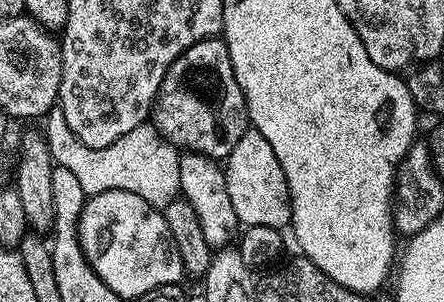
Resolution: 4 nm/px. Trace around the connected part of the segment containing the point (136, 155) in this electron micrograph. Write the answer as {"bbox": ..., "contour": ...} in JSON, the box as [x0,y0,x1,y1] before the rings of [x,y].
{"bbox":[44,107,180,209],"contour":[[[55,107],[44,118],[44,136],[48,143],[50,158],[55,165],[68,167],[80,182],[83,194],[93,195],[104,191],[132,191],[140,195],[155,209],[163,209],[172,203],[180,193],[180,153],[158,134],[153,124],[132,127],[128,135],[120,135],[116,143],[108,147],[90,149],[74,134],[64,119],[61,107]]]}

